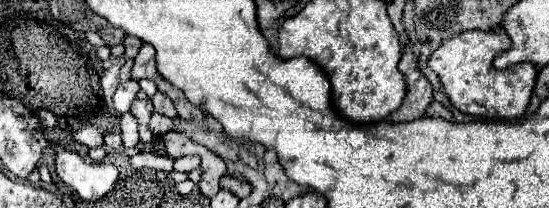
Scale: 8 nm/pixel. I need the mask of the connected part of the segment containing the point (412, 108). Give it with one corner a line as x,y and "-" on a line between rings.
408,45
406,53
402,55
398,71
404,75
404,81
406,81
406,97
404,97
402,107
398,111
394,111
388,117
388,121
402,123
402,121
412,121
412,119
424,117
428,105
432,103
432,85
418,71
418,61
412,53
412,45

